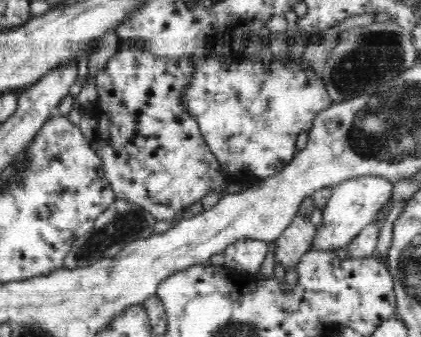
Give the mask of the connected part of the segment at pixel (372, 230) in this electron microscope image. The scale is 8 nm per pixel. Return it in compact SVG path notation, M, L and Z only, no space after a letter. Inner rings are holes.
M387 202L376 215L376 218L368 225L365 226L351 241L347 247L349 259L359 259L359 257L372 257L377 255L377 242L379 239L379 233L381 233L381 227L387 219L389 212L391 211L391 202ZM383 215L383 219L381 219Z

